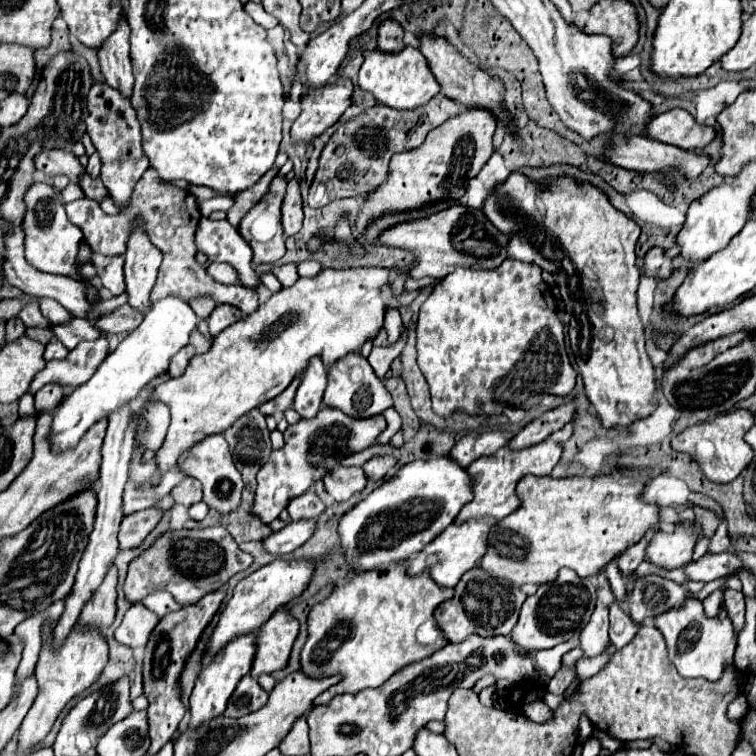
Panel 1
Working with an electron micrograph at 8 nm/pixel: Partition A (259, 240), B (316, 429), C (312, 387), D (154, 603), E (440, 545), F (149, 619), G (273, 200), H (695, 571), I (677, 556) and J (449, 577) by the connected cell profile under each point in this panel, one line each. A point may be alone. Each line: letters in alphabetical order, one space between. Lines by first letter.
A G
B
C
D
E J
F
H
I

